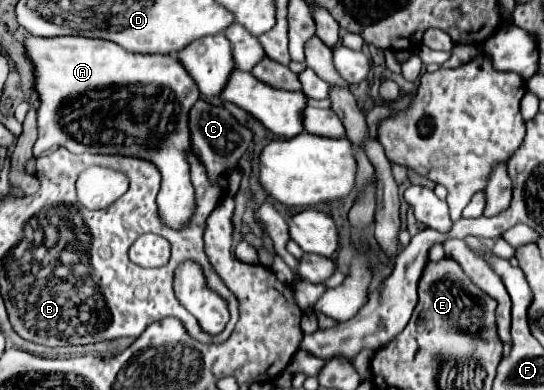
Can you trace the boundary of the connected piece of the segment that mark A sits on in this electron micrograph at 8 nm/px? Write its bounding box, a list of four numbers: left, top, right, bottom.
[23,36,199,230]

